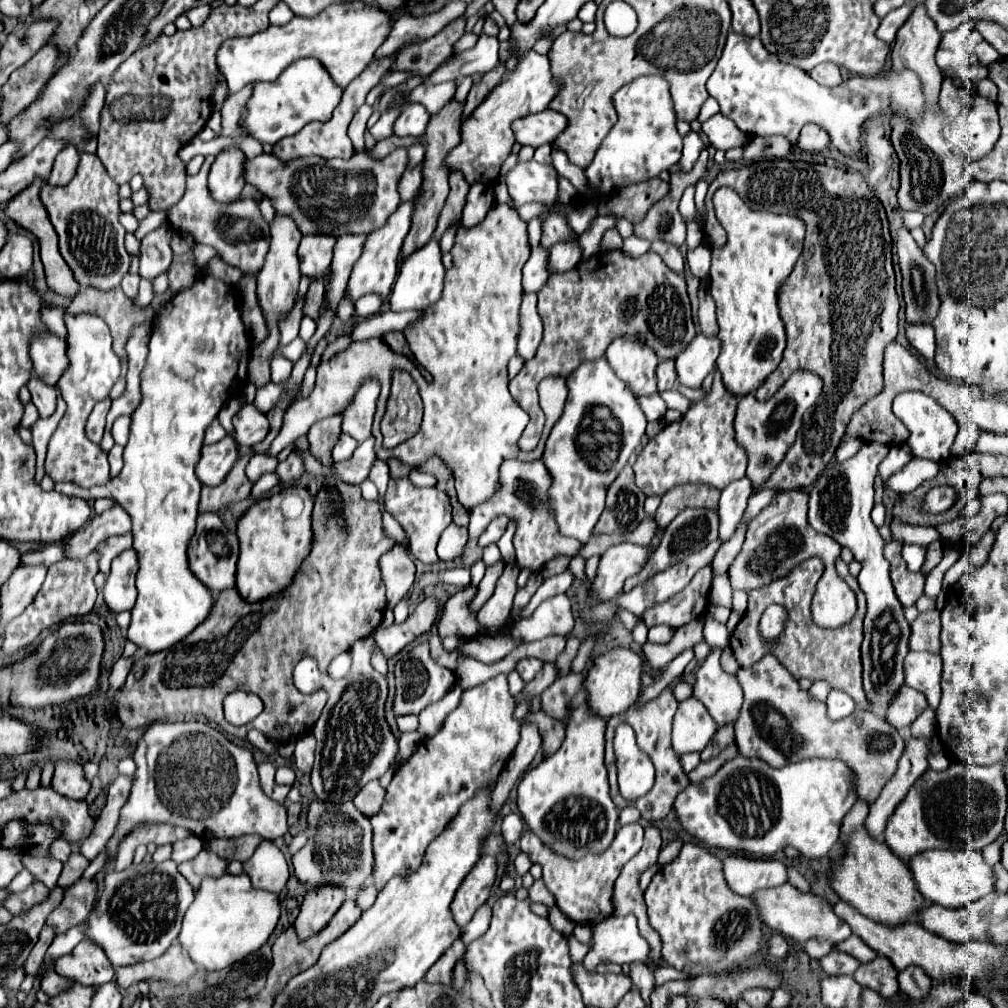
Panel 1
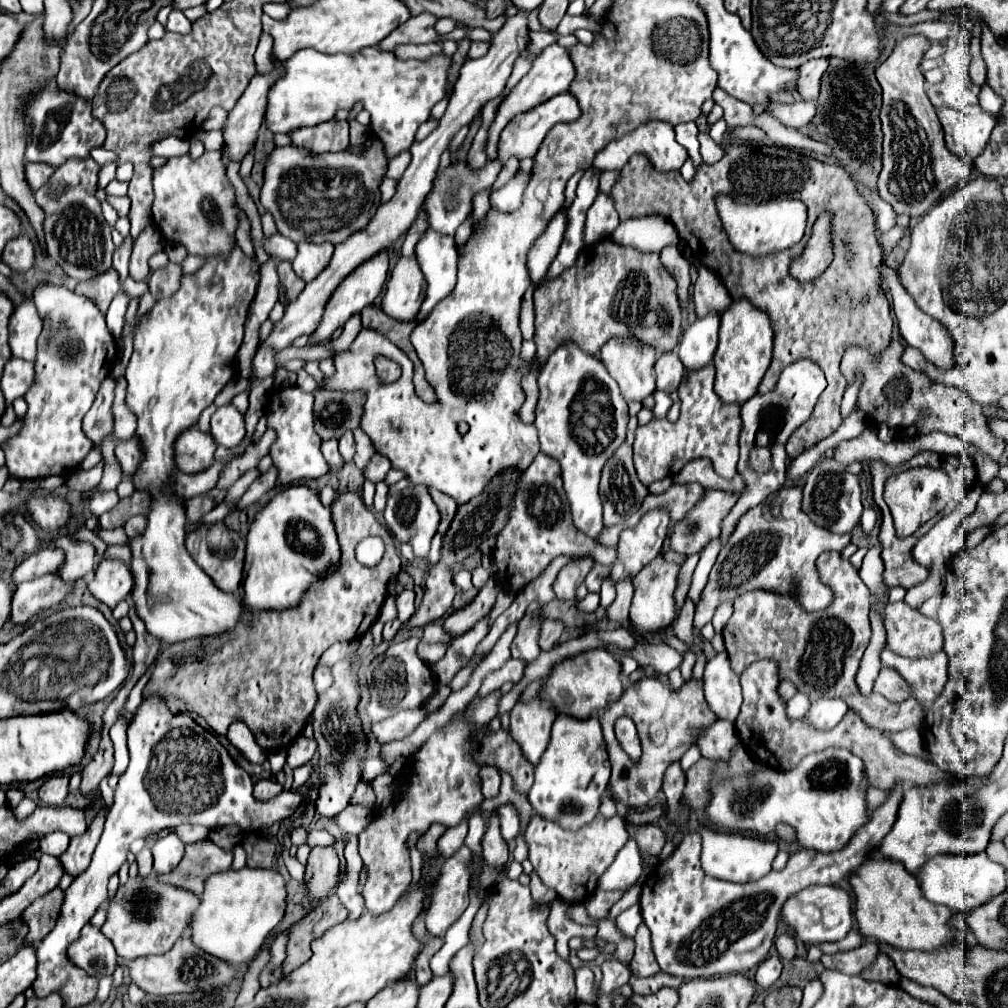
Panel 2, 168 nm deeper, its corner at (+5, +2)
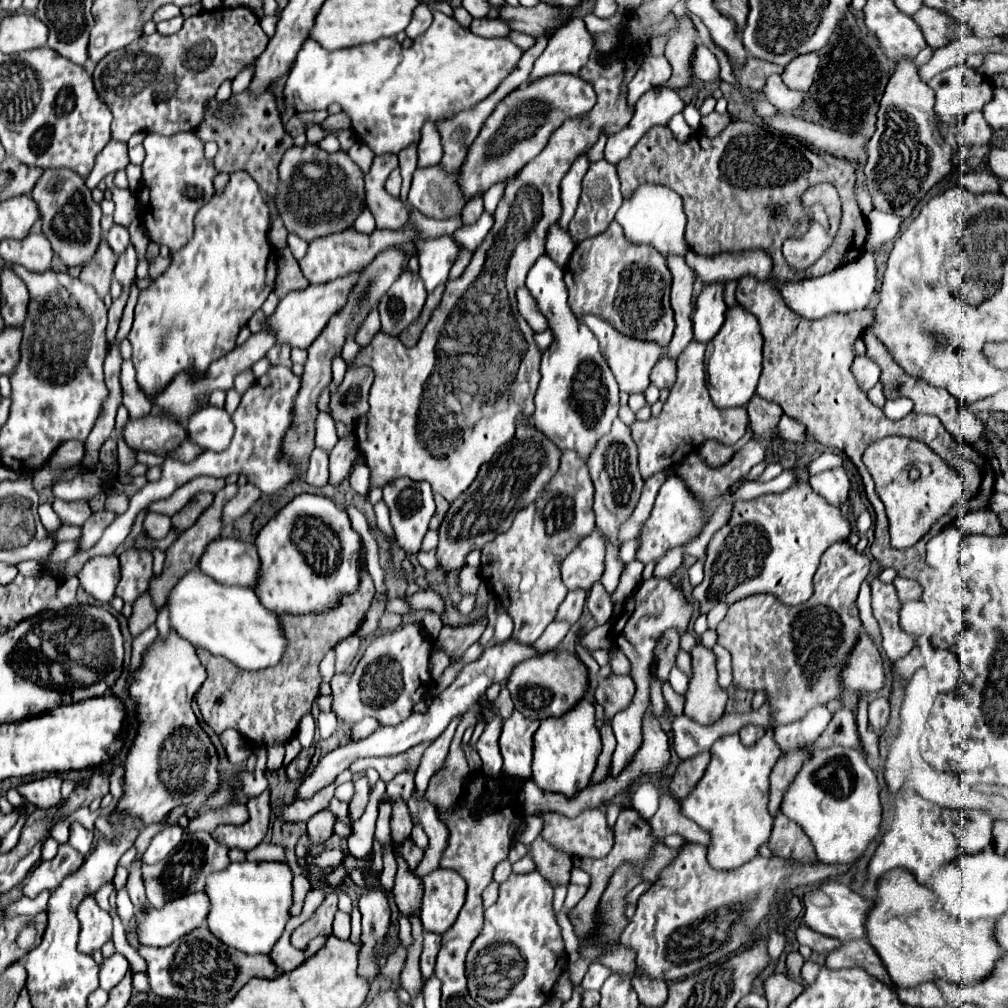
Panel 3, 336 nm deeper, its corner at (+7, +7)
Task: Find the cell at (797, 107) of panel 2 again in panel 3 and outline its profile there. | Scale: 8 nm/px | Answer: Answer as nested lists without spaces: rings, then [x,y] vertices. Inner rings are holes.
[[[778,74],[768,78],[768,82],[764,86],[764,94],[770,100],[770,104],[774,104],[778,108],[780,114],[794,114],[794,110],[798,110],[800,104],[804,102],[804,92],[790,90]]]

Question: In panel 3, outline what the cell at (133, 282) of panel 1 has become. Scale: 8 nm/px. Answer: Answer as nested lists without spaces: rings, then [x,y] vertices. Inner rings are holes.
[[[114,224],[114,226],[112,226],[112,230],[106,234],[106,242],[108,242],[108,244],[110,244],[110,248],[114,250],[114,254],[116,254],[116,256],[120,256],[120,254],[126,250],[126,246],[130,244],[130,234],[128,234],[128,230],[126,230],[126,228],[122,228],[122,226]]]

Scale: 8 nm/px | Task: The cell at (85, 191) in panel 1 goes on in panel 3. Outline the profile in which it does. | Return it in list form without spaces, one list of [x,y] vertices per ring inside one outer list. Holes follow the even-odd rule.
[[[66,168],[44,170],[32,190],[32,198],[36,200],[42,214],[42,232],[50,240],[56,256],[60,256],[66,266],[88,264],[104,240],[104,234],[100,228],[100,204],[94,202],[84,178],[76,176],[76,172],[68,172]]]

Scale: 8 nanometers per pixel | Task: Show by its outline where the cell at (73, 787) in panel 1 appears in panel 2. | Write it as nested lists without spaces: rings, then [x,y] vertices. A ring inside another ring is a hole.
[[[52,775],[44,781],[38,791],[38,797],[48,807],[60,807],[68,795],[68,777],[66,775]]]

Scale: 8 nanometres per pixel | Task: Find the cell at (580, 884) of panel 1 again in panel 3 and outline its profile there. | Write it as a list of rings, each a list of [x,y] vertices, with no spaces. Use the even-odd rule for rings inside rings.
[[[584,810],[576,818],[568,818],[560,812],[538,812],[536,816],[544,820],[544,828],[540,836],[552,848],[568,854],[570,858],[600,858],[600,856],[608,856],[608,852],[612,850],[612,828],[608,826],[606,812],[602,810]]]

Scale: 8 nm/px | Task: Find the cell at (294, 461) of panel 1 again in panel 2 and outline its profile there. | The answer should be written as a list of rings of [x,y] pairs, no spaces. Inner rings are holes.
[[[268,469],[268,471],[262,473],[262,475],[248,487],[248,491],[240,497],[238,509],[260,501],[260,499],[262,499],[270,489],[274,489],[274,487],[276,487],[276,473],[274,473],[274,469]]]

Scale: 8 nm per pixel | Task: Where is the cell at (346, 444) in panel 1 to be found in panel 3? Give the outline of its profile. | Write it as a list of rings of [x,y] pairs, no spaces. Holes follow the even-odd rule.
[[[314,448],[312,450],[312,456],[310,456],[310,464],[308,464],[308,470],[306,470],[306,482],[310,486],[316,486],[316,488],[322,488],[328,484],[328,452],[322,450],[322,448]]]

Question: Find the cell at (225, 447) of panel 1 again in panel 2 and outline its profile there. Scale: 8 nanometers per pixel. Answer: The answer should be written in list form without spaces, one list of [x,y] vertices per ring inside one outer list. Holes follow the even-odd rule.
[[[196,427],[184,429],[174,441],[174,463],[182,473],[198,473],[214,461],[214,439]]]

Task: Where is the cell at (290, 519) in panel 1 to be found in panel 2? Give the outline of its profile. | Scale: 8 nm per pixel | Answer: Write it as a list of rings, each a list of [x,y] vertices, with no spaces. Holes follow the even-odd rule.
[[[298,485],[280,491],[254,517],[246,541],[242,599],[252,611],[284,611],[296,607],[310,585],[328,579],[340,565],[340,543],[332,511],[320,503],[312,487]]]

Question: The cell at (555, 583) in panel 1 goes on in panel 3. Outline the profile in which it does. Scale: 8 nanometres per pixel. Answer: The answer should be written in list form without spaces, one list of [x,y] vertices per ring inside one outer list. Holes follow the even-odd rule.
[[[598,530],[586,536],[578,548],[570,552],[560,566],[560,572],[568,590],[580,588],[588,592],[592,584],[600,580],[604,572],[604,542]]]

